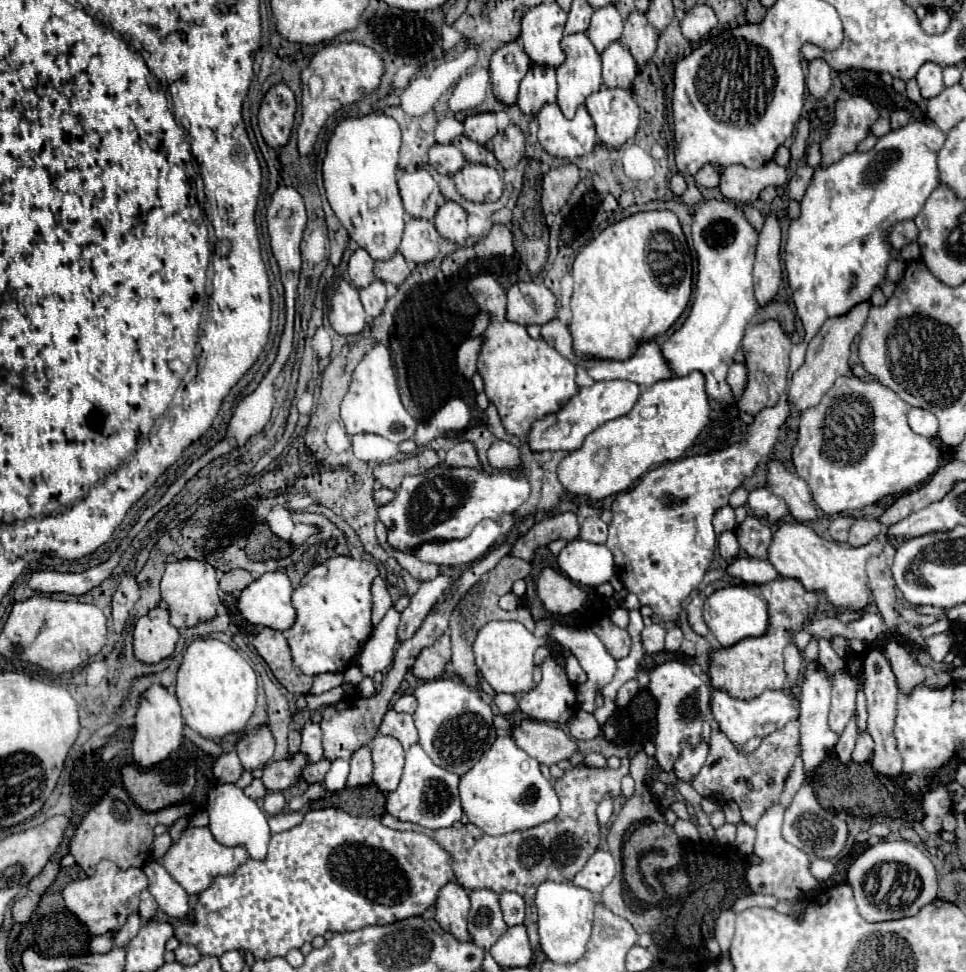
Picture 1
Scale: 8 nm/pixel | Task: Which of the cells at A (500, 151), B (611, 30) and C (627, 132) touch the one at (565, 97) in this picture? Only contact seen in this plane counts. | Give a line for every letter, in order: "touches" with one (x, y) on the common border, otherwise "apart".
A: apart
B: touches (592, 43)
C: touches (591, 93)

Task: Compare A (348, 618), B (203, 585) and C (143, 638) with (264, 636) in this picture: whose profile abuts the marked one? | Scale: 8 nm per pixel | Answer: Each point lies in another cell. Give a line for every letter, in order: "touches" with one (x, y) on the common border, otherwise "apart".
A: touches (292, 658)
B: apart
C: apart

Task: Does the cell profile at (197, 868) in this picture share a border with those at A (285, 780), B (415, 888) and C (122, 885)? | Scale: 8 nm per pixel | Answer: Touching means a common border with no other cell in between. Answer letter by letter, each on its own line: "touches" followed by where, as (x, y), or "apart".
A: apart
B: touches (222, 875)
C: apart

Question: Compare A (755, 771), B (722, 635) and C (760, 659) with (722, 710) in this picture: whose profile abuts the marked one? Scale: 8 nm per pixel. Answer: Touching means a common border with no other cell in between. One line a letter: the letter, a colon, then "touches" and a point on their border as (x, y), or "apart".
A: touches (730, 741)
B: apart
C: touches (744, 698)

